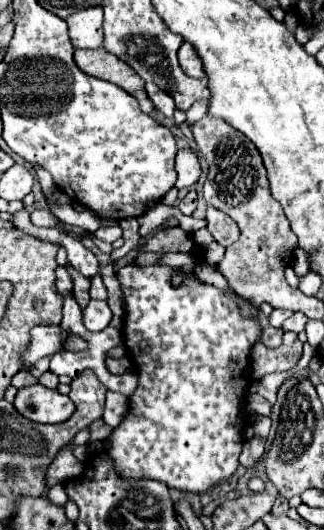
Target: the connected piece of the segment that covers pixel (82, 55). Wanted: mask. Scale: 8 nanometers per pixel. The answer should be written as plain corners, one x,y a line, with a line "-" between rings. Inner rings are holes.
75,50
75,64
89,76
99,78
99,80
107,80
111,84
117,84
119,88
127,90
131,96
137,98
141,110
145,114
149,114
153,110
151,100
145,94
145,82
141,80
141,76
123,60
119,60
117,56
111,56
111,52
107,50

